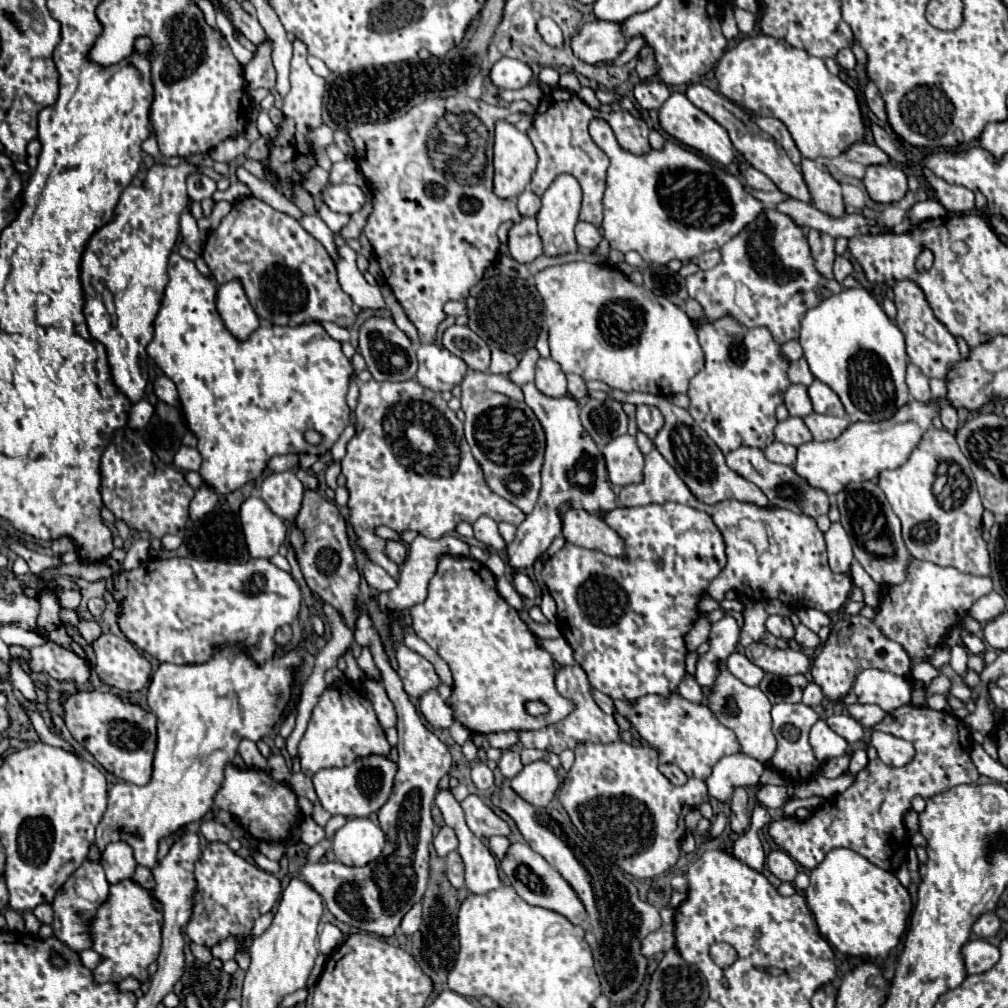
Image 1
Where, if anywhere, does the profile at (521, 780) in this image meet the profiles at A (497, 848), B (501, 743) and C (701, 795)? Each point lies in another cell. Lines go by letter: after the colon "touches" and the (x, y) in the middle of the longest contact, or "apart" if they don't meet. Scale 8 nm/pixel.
A: apart
B: apart
C: touches (557, 789)

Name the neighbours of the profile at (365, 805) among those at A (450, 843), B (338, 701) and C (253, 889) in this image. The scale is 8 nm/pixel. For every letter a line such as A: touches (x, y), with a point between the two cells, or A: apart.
A: apart
B: touches (350, 763)
C: apart

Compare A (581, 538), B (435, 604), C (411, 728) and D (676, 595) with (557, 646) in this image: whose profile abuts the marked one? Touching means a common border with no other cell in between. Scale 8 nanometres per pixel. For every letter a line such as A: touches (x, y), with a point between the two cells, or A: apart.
A: apart
B: touches (548, 652)
C: apart
D: touches (570, 647)

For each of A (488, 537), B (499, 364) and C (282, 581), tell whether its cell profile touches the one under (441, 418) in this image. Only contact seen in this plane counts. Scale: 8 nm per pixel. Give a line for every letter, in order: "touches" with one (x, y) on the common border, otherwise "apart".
A: touches (486, 515)
B: apart
C: apart

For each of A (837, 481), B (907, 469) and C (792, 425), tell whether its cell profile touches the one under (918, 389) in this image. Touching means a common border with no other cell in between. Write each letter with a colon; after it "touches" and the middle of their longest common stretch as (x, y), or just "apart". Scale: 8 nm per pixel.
A: touches (920, 400)
B: apart
C: apart

